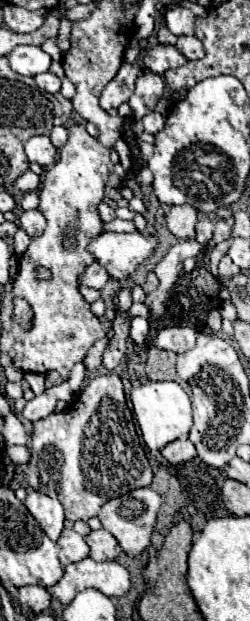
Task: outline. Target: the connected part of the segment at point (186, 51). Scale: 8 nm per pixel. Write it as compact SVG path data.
M180 36L176 42L176 48L188 58L188 60L200 60L204 58L204 46L196 36Z

